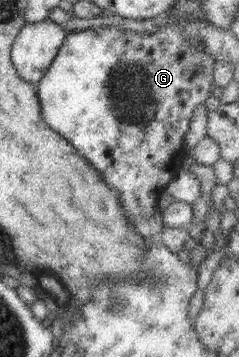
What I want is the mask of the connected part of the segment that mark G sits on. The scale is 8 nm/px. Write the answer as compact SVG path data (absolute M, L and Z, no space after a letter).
M165 25L153 35L97 27L68 33L47 74L35 84L42 119L101 173L109 188L120 194L130 224L144 240L157 240L163 230L158 200L168 182L182 171L182 163L188 157L184 136L193 110L211 96L216 66L217 60L207 55L205 43L191 43L177 27Z

